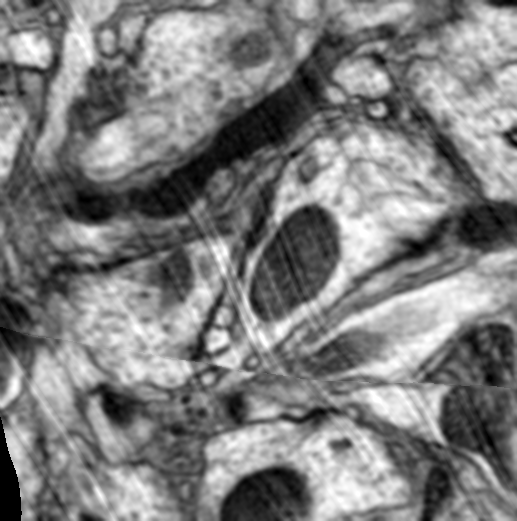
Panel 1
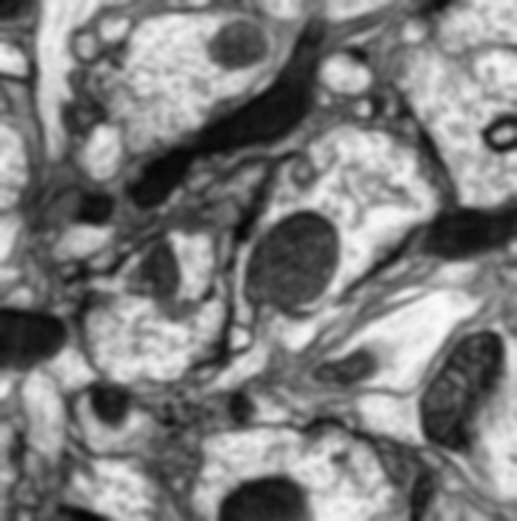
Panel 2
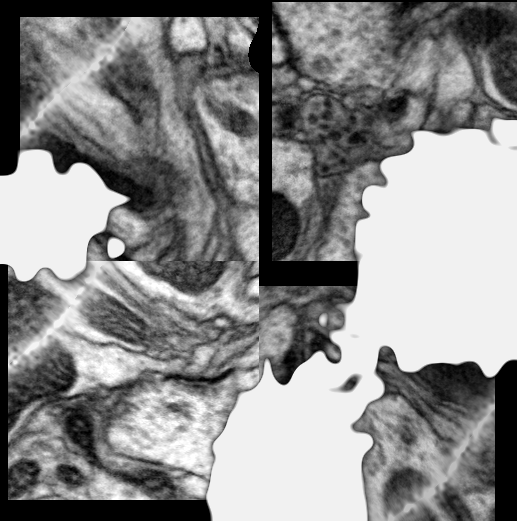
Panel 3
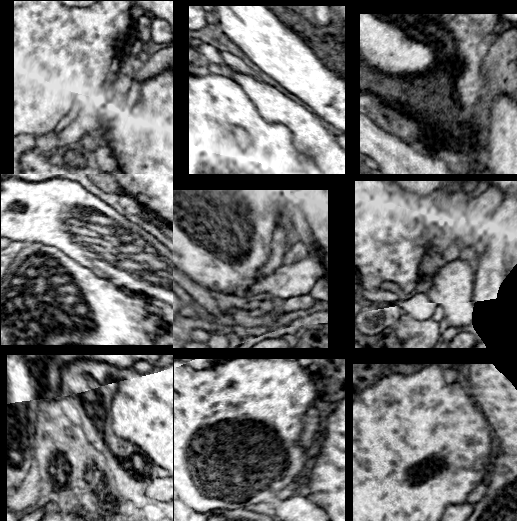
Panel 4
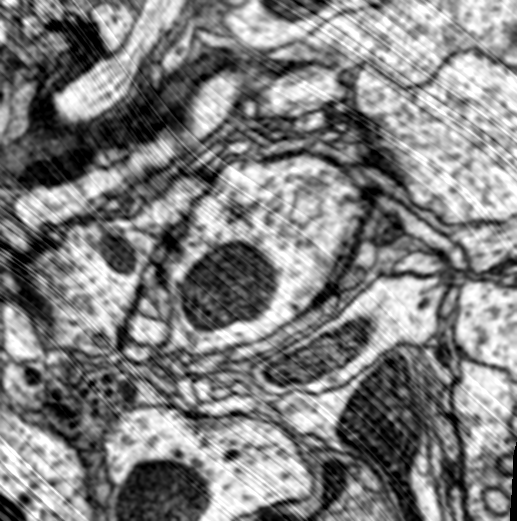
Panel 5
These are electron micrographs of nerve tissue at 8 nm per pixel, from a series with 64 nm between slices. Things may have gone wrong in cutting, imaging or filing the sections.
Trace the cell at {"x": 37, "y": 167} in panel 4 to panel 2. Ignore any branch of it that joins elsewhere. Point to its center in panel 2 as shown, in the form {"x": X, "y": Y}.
{"x": 455, "y": 275}

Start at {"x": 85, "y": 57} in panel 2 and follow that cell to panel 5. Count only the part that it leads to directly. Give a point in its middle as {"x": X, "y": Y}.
{"x": 50, "y": 10}

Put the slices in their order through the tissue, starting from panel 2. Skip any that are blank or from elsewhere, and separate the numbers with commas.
2, 1, 3, 5, 4

